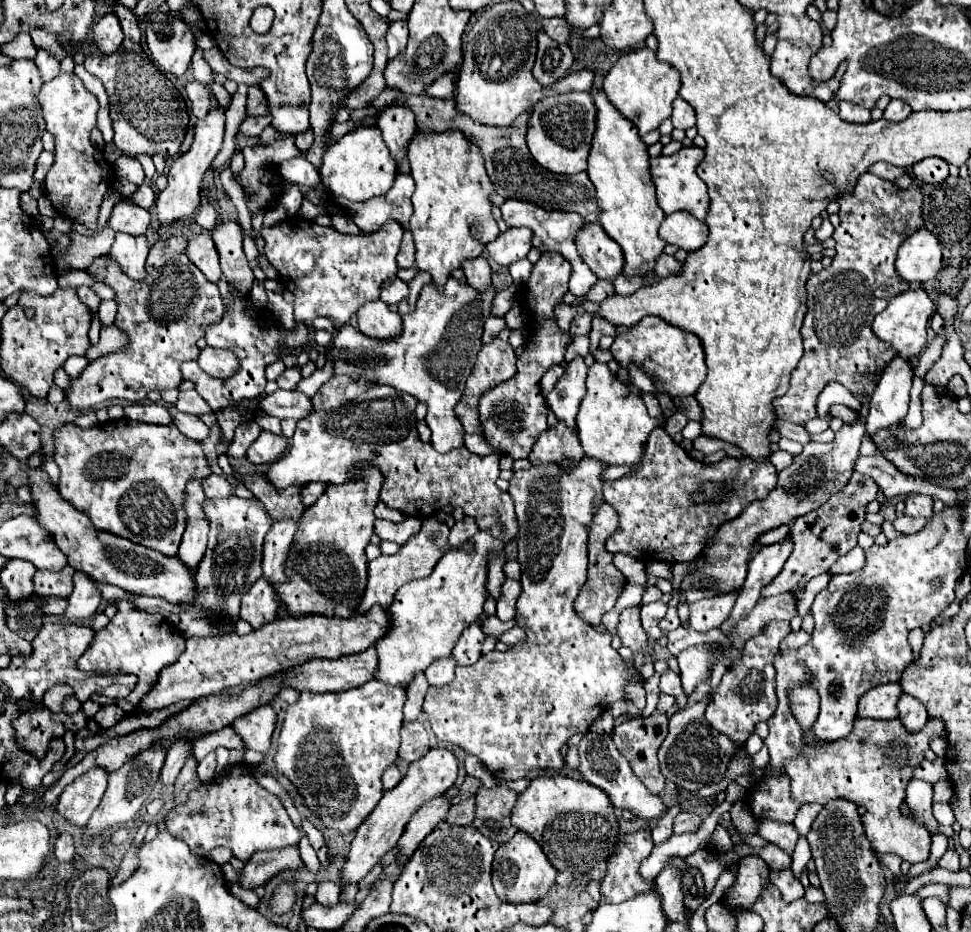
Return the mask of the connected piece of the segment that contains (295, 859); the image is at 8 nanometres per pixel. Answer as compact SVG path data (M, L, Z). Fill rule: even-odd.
M287 847L287 849L279 849L279 851L257 851L245 863L239 885L253 889L257 885L263 885L267 879L271 879L279 871L283 871L287 867L297 869L301 865L303 865L303 861L299 855L299 847Z

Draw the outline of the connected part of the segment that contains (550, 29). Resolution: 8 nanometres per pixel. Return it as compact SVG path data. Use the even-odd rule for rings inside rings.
M555 17L555 19L543 19L543 31L557 43L567 43L569 41L569 33L571 27L563 17Z

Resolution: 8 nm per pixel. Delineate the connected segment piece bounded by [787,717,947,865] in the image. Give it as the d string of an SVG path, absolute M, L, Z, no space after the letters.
M929 717L925 727L921 731L907 731L901 723L901 719L891 719L891 721L881 721L881 719L855 719L853 731L847 739L829 743L829 745L821 745L815 743L811 737L807 737L807 745L803 749L803 759L795 759L791 763L787 763L787 773L791 777L793 783L793 795L799 803L821 803L825 805L827 801L835 799L835 797L845 797L851 799L853 803L857 803L859 807L865 807L867 813L861 817L863 819L863 827L865 827L865 835L871 841L873 849L877 853L895 853L899 855L903 861L907 863L919 863L925 861L929 857L929 847L931 847L931 835L927 835L929 831L915 823L913 819L905 817L901 813L901 805L905 803L905 789L907 783L913 779L913 771L915 767L925 759L923 753L929 749L929 743L933 737L945 737L945 723L939 717Z

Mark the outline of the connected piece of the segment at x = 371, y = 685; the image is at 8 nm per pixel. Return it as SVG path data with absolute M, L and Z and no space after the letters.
M371 679L361 687L343 693L313 693L301 691L297 703L287 707L285 721L279 733L279 747L275 755L275 771L283 773L305 799L305 807L321 819L327 829L341 833L355 831L383 797L381 775L387 767L397 763L399 729L403 725L405 689Z

